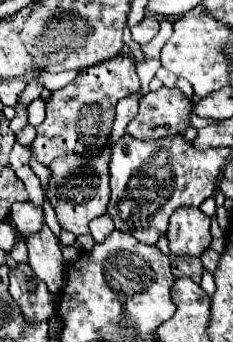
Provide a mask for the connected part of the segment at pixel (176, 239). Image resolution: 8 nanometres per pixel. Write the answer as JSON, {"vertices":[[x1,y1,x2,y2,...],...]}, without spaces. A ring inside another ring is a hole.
{"vertices":[[179,207,171,219,167,229,169,249,173,257,183,255,195,255,199,257,201,251,205,251,211,243,209,233,211,217,205,215,199,207]]}

